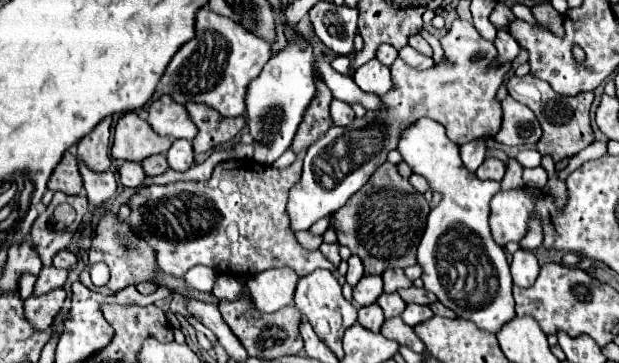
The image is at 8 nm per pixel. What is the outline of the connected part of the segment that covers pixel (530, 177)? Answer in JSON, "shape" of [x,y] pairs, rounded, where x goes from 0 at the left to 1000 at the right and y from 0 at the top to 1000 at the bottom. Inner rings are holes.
{"shape":[[[876,457],[866,463],[848,463],[845,499],[848,501],[848,512],[874,523],[885,499],[884,474]]]}

